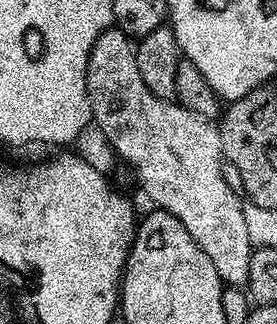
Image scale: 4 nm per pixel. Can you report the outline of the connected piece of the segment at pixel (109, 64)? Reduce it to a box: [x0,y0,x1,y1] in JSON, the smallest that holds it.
[86,28,254,287]

